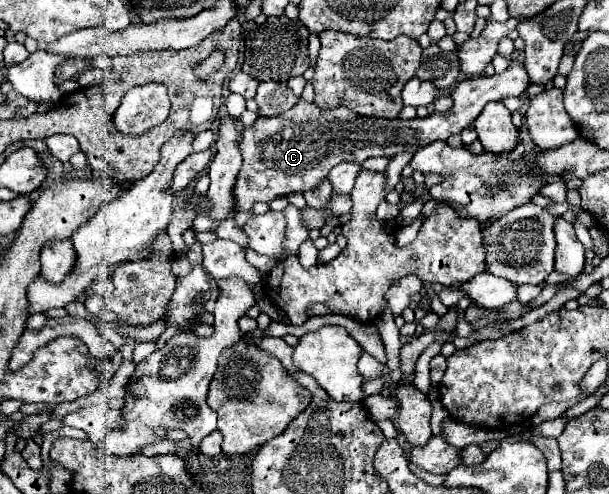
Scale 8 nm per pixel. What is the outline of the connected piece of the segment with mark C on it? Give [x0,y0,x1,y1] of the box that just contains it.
[235,65,527,211]

